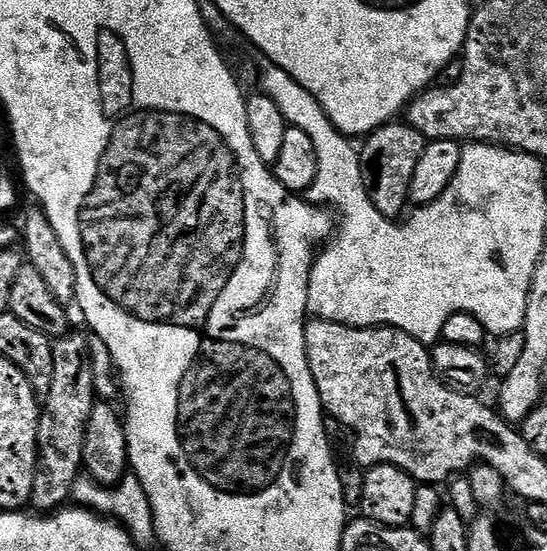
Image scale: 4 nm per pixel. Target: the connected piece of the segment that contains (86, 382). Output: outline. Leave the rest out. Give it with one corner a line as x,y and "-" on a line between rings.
74,333
58,336
53,343
53,385
42,400
39,412
39,460
30,501
36,512
54,513
70,500
73,481
84,470
85,433
96,402
88,336

